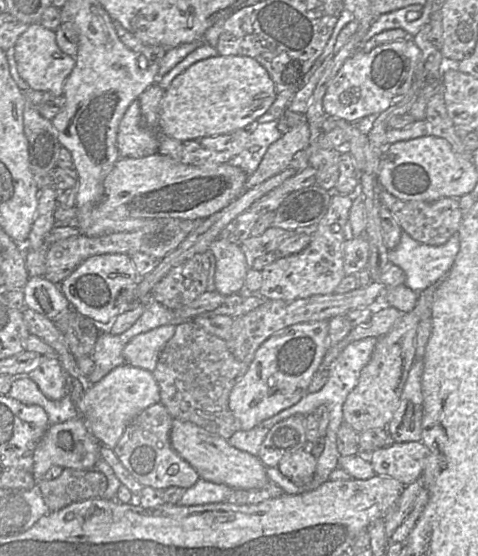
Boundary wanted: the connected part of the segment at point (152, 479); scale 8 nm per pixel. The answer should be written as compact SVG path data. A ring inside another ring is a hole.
M160 402L153 404L143 410L134 420L126 427L113 451L127 471L143 486L149 486L155 489L165 490L169 487L180 487L188 489L193 486L199 479L196 470L184 459L182 459L172 448L170 443L170 432L172 428L173 417ZM171 465L177 465L178 471L174 475L167 473Z

